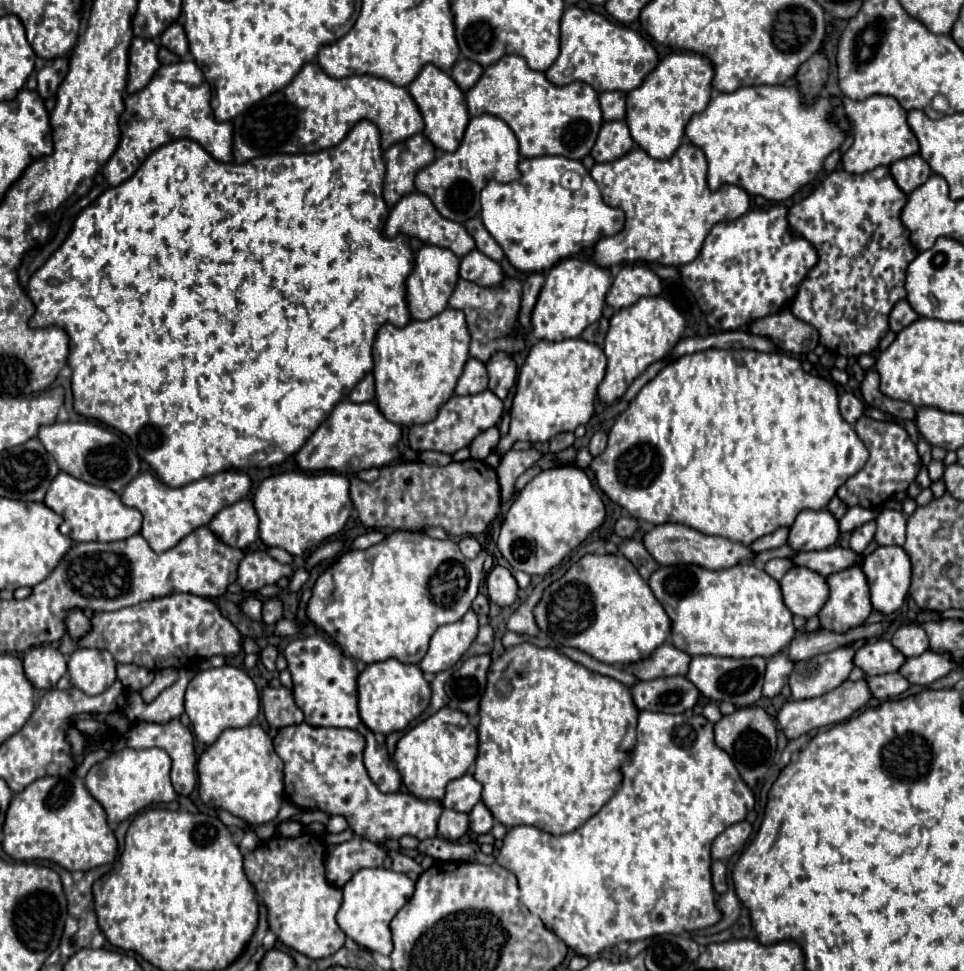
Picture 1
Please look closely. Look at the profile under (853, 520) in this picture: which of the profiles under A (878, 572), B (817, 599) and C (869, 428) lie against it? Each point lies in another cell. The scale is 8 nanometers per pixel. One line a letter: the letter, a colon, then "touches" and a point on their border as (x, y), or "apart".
A: apart
B: apart
C: touches (862, 506)

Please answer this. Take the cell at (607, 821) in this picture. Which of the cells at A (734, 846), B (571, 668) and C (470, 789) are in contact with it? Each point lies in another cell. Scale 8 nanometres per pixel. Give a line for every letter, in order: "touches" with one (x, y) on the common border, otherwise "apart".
A: touches (720, 833)
B: touches (602, 806)
C: apart

